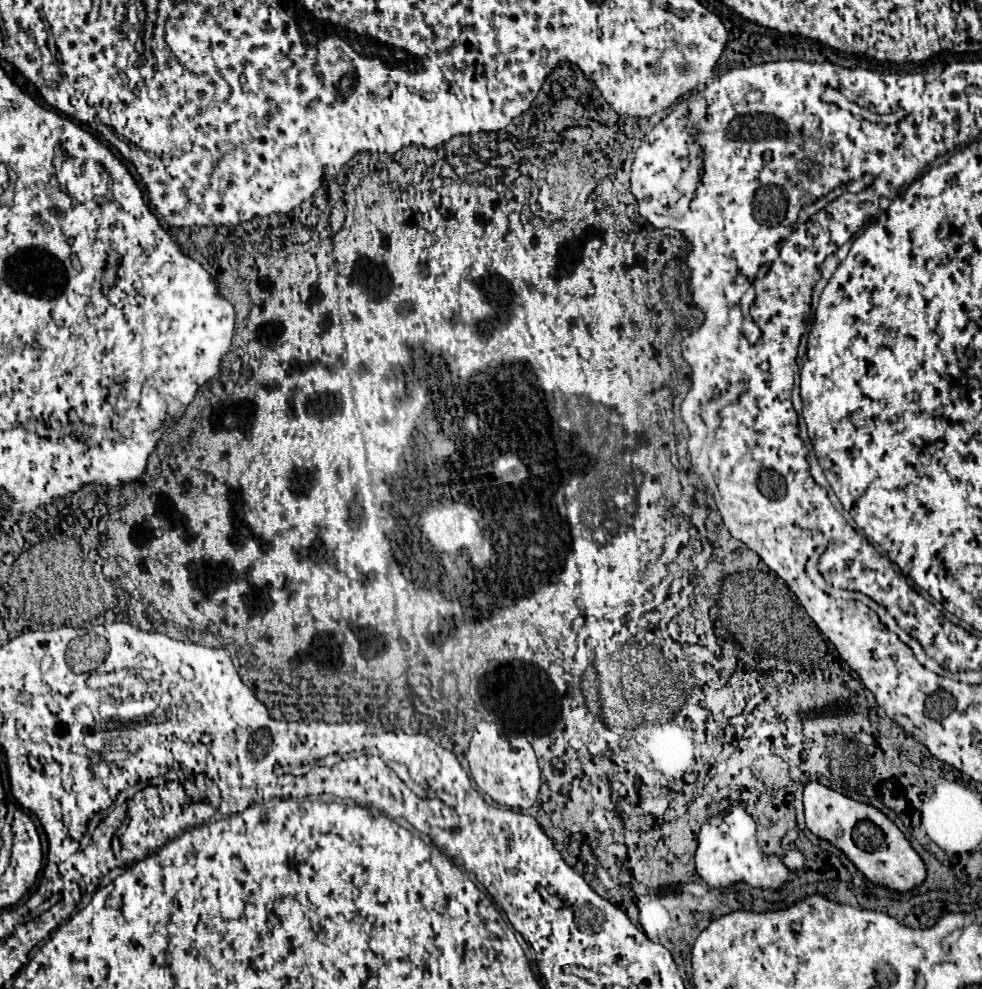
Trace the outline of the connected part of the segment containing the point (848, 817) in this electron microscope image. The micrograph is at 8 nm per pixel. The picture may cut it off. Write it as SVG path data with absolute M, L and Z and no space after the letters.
M814 780L804 786L804 810L808 830L840 848L848 860L874 884L906 892L924 882L926 866L922 858L912 848L904 832L882 810L848 798Z

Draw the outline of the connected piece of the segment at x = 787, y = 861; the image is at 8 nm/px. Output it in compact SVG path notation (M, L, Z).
M734 800L726 812L716 812L708 818L708 822L704 822L698 834L698 850L694 862L702 880L714 888L722 888L734 882L746 882L758 888L778 888L788 880L790 872L794 874L802 870L806 856L800 850L786 852L782 860L778 856L762 856L756 844L756 820L748 814L744 802Z

